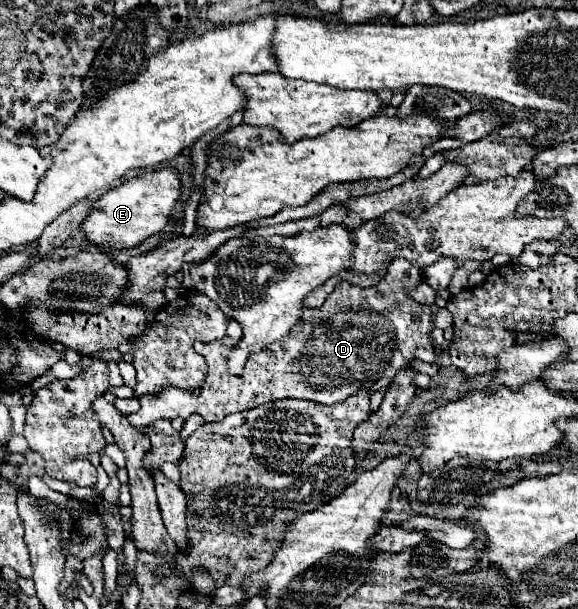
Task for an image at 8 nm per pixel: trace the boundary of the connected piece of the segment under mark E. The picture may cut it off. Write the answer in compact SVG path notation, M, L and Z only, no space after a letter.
M174 167L144 173L142 177L134 177L122 183L120 187L110 189L106 195L102 195L94 203L92 213L82 223L82 231L86 231L88 241L106 249L120 251L136 247L150 235L158 235L168 225L170 215L180 197L182 197L182 183L180 183L180 173Z

